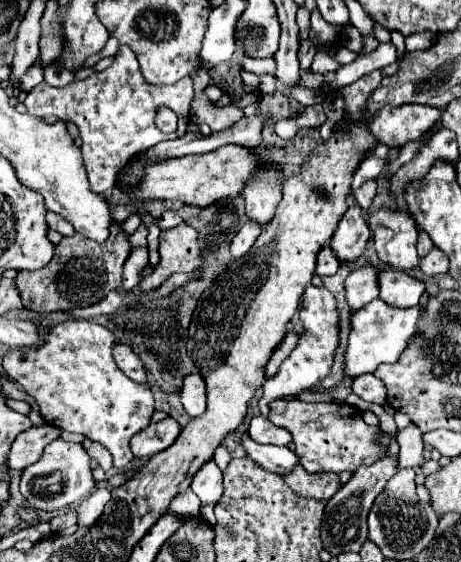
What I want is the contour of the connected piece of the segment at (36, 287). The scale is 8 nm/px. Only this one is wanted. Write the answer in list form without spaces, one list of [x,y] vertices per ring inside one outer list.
[[[113,221],[105,243],[95,243],[81,233],[63,237],[55,247],[51,263],[39,271],[19,271],[17,289],[23,299],[23,307],[37,313],[71,311],[77,307],[89,307],[107,297],[107,293],[121,287],[121,267],[131,251],[129,235],[121,223]]]

